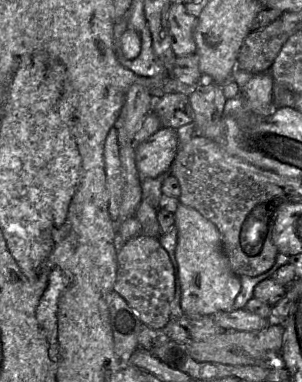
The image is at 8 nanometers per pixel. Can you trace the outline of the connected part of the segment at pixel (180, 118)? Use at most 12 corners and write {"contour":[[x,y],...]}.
{"contour":[[174,93],[153,101],[163,127],[193,124],[188,95]]}

